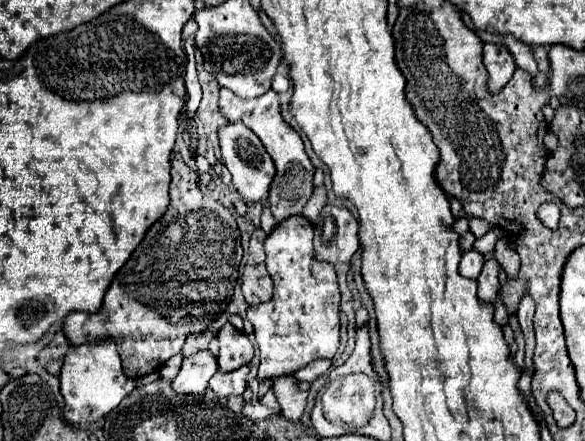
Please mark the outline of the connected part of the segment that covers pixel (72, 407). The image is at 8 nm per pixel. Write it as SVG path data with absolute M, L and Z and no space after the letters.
M112 337L94 339L70 347L60 369L60 393L64 397L64 419L72 425L94 423L114 411L122 399L136 387L136 381L122 371L118 345Z

